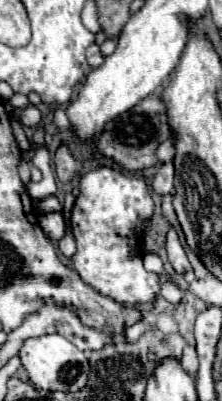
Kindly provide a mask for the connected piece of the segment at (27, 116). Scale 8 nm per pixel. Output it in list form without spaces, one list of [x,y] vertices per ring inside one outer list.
[[[29,105],[29,107],[25,107],[25,109],[21,111],[19,123],[21,123],[23,127],[37,127],[37,125],[39,125],[39,121],[41,121],[41,113],[39,113],[39,109],[37,109],[37,107]]]

